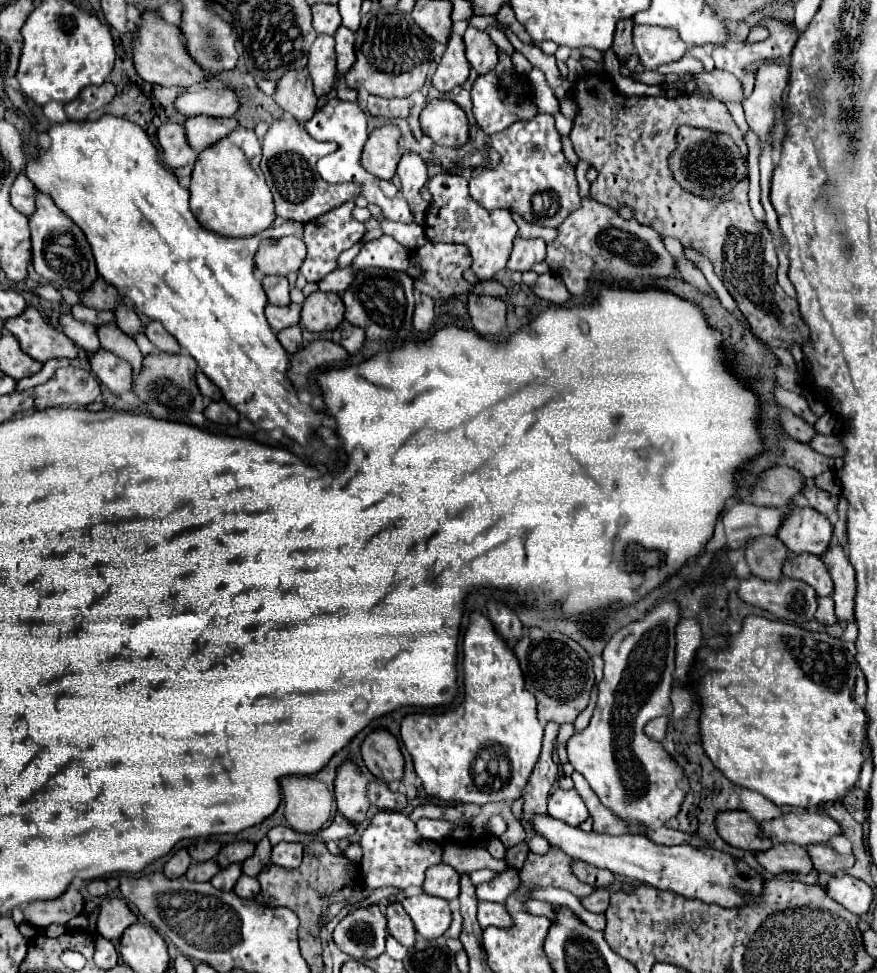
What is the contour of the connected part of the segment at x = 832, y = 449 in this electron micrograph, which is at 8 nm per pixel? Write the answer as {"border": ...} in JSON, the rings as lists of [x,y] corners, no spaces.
{"border":[[[816,436],[812,442],[808,442],[810,448],[818,450],[824,456],[842,456],[844,448],[836,436]]]}

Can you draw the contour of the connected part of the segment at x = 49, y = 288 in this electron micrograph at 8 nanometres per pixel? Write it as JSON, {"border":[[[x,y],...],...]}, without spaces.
{"border":[[[46,284],[46,286],[38,286],[36,288],[36,294],[40,296],[40,298],[46,298],[46,300],[50,300],[50,302],[62,302],[62,294],[52,286],[52,284]]]}

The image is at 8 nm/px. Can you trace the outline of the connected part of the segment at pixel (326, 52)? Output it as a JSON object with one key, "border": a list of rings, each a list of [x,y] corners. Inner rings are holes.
{"border":[[[318,34],[308,54],[308,72],[312,76],[314,92],[318,96],[328,94],[332,90],[334,86],[332,80],[336,78],[336,54],[334,54],[332,36]]]}

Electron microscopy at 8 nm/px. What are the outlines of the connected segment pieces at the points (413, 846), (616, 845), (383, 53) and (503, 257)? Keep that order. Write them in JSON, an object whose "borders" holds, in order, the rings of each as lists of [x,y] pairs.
{"borders":[[[[380,810],[370,824],[364,828],[360,836],[362,846],[362,878],[364,886],[368,890],[376,890],[382,886],[394,886],[404,890],[406,886],[422,886],[424,884],[424,872],[428,866],[442,862],[442,846],[438,842],[426,840],[416,832],[416,824],[404,814],[394,810]]],[[[534,814],[532,828],[536,834],[548,840],[552,848],[564,850],[564,854],[572,856],[574,860],[582,860],[596,868],[606,868],[614,874],[628,876],[630,880],[654,886],[658,890],[672,890],[684,898],[696,898],[706,904],[718,906],[742,906],[746,898],[742,892],[750,892],[758,896],[762,890],[764,880],[756,870],[746,866],[742,860],[734,856],[714,850],[714,848],[694,848],[694,846],[662,846],[652,842],[648,836],[642,834],[624,834],[624,836],[608,836],[596,832],[582,832],[580,828],[572,828],[550,814]]],[[[374,2],[372,10],[362,16],[360,30],[356,32],[356,62],[344,80],[354,90],[366,88],[370,94],[382,98],[410,96],[426,82],[428,68],[432,64],[432,50],[434,40],[414,24],[410,14],[404,14],[398,8],[384,8]]],[[[436,174],[430,178],[428,190],[432,194],[432,204],[426,212],[426,238],[430,242],[466,244],[472,254],[472,272],[480,280],[490,280],[500,270],[504,270],[518,234],[518,226],[512,220],[512,214],[508,210],[484,210],[470,198],[468,184],[458,174]]]]}

